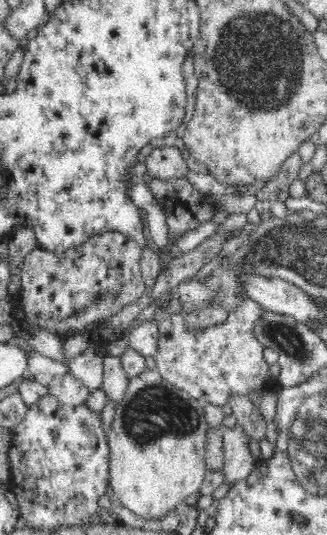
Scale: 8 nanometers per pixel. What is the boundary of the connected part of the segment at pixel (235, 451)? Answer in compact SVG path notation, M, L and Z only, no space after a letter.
M238 426L223 428L221 431L224 447L223 465L220 471L228 487L245 479L256 464L248 449L248 436Z

